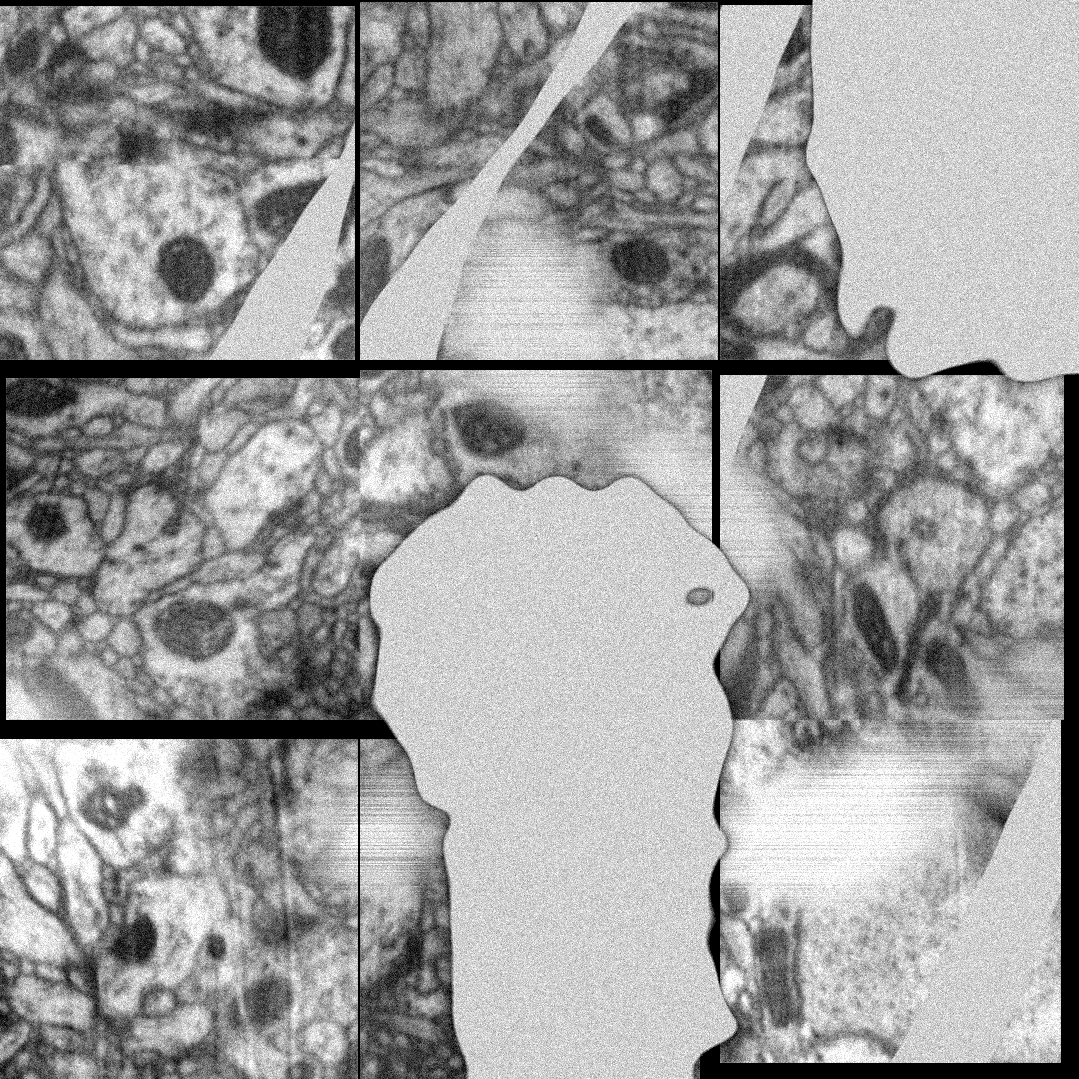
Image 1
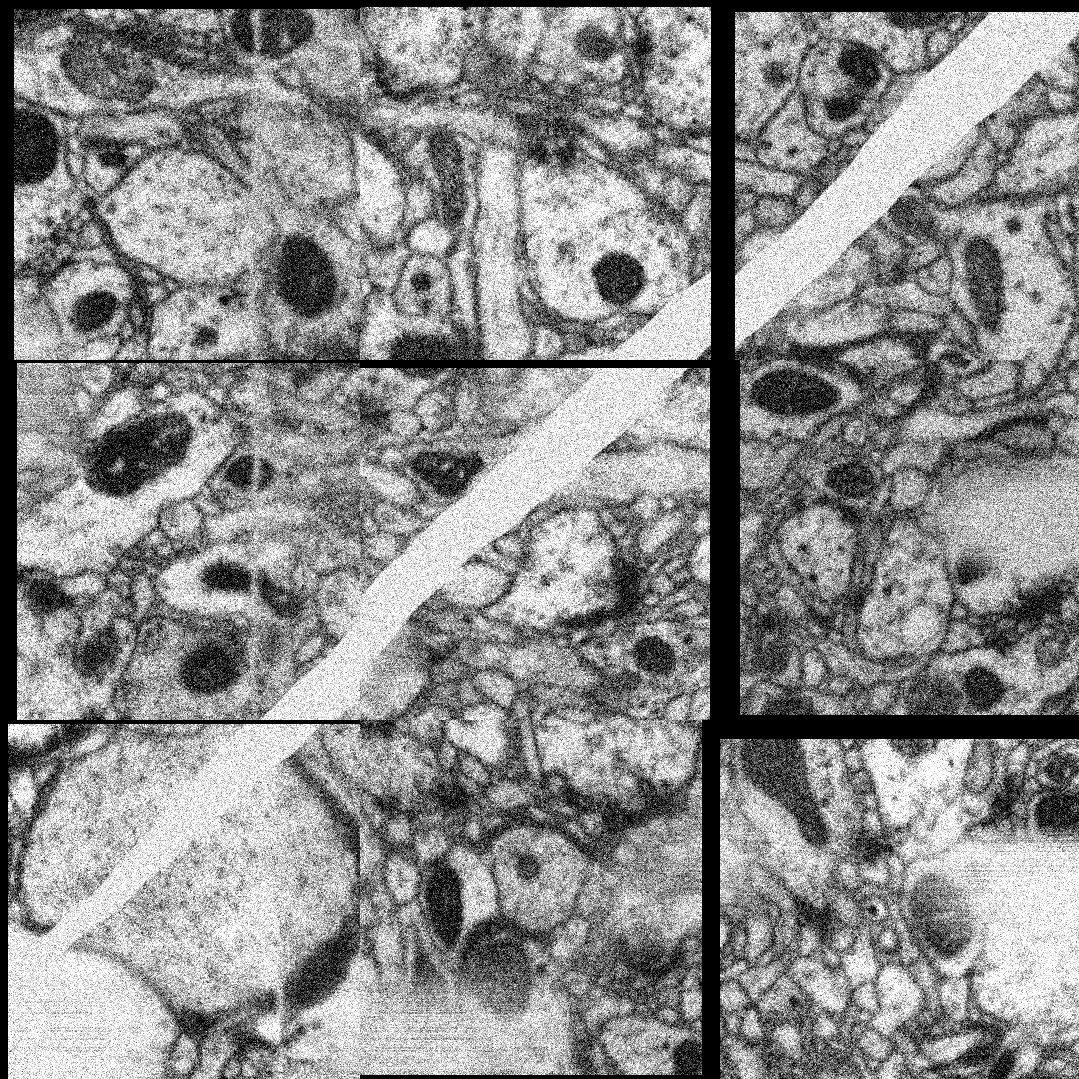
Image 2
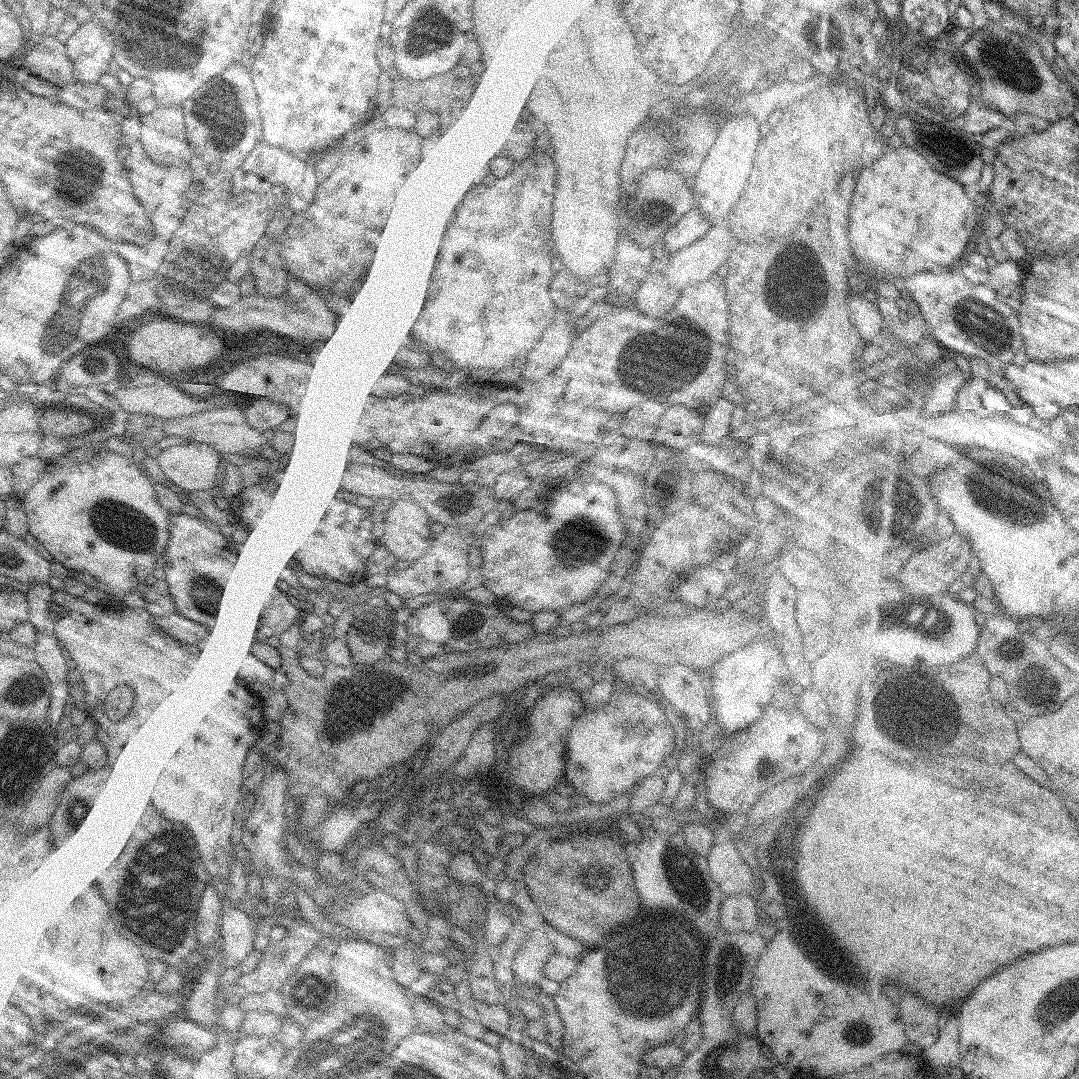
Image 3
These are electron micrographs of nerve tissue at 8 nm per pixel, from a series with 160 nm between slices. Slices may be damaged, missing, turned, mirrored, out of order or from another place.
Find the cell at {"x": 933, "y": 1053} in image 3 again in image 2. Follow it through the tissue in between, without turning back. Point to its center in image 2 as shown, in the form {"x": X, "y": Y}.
{"x": 186, "y": 1050}

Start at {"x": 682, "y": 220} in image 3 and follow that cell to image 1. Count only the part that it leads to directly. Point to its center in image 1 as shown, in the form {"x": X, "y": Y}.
{"x": 31, "y": 259}

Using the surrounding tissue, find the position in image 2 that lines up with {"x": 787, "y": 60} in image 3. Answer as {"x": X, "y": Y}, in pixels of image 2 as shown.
{"x": 303, "y": 58}

